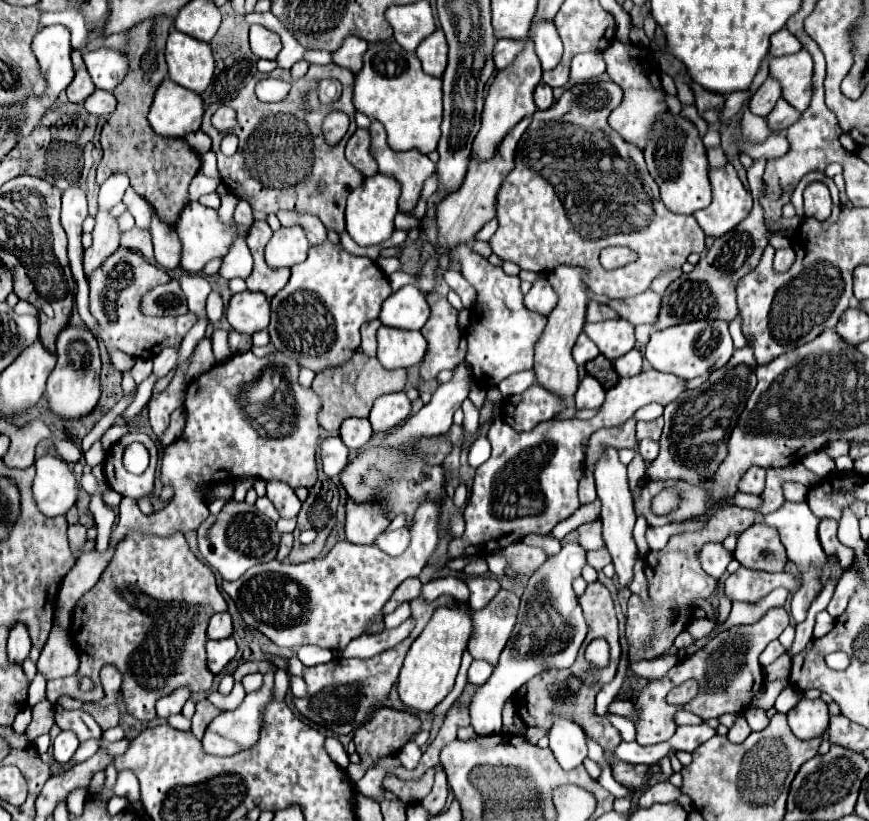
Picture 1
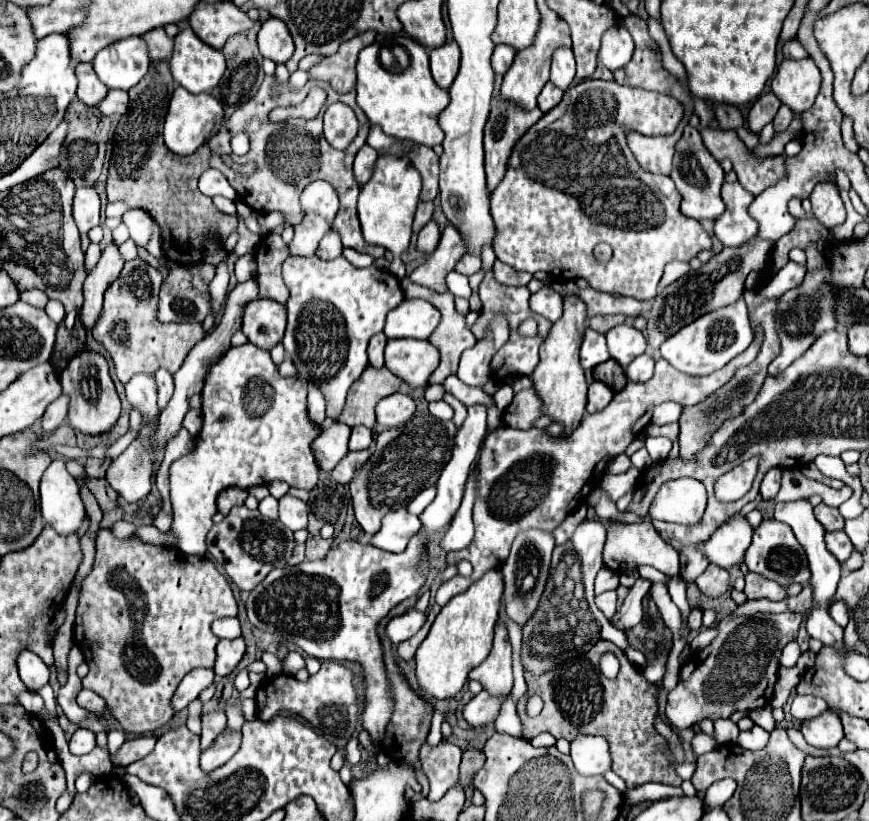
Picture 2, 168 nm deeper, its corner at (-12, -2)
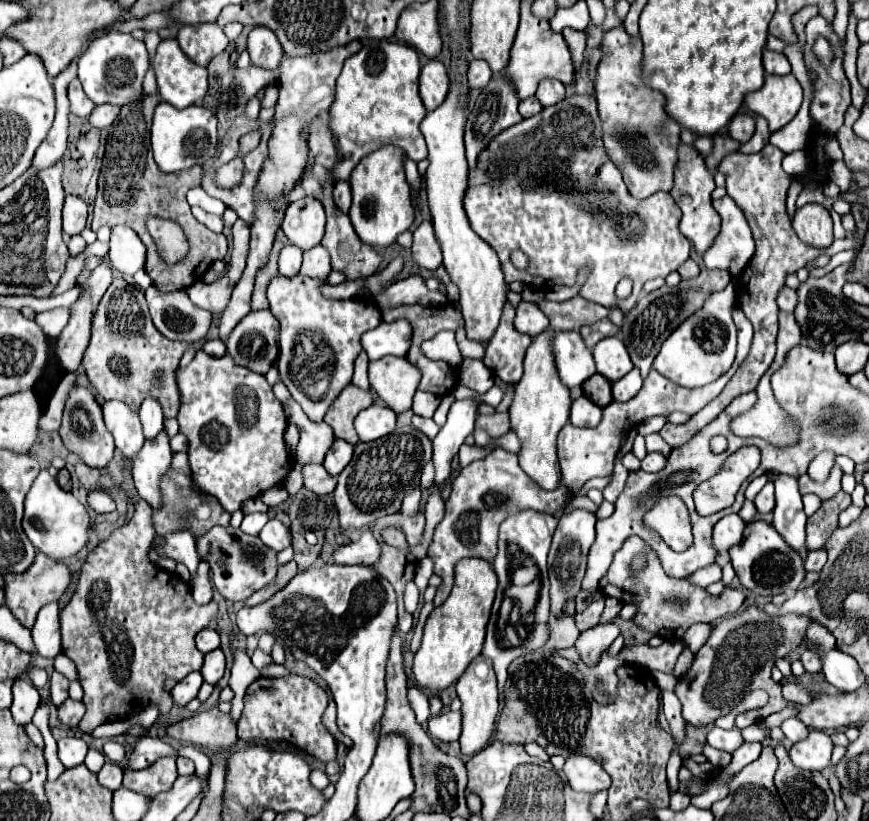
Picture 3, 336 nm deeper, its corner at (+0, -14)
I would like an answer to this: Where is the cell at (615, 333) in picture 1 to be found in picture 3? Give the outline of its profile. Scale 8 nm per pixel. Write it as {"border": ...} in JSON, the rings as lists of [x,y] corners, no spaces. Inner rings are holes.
{"border":[[[605,337],[603,341],[599,341],[599,345],[595,345],[593,349],[593,357],[597,363],[597,373],[607,377],[609,381],[617,381],[633,369],[627,349],[619,337]]]}

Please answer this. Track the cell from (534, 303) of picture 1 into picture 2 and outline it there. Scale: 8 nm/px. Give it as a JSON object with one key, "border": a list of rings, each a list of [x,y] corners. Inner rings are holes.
{"border":[[[543,287],[537,293],[533,293],[529,305],[535,313],[543,315],[549,321],[557,321],[563,315],[563,297],[551,287]]]}

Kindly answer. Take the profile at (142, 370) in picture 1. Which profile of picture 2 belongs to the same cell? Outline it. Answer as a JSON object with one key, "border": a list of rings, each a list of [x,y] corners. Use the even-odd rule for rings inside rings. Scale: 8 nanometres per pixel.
{"border":[[[137,373],[127,385],[127,399],[133,407],[139,407],[139,411],[143,413],[143,419],[153,421],[159,413],[157,407],[157,383],[153,375],[147,373]]]}

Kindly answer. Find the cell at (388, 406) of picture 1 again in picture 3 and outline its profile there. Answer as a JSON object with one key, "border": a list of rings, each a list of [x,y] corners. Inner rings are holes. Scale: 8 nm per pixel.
{"border":[[[371,405],[355,417],[355,429],[361,441],[375,441],[395,429],[397,415],[387,405]]]}

